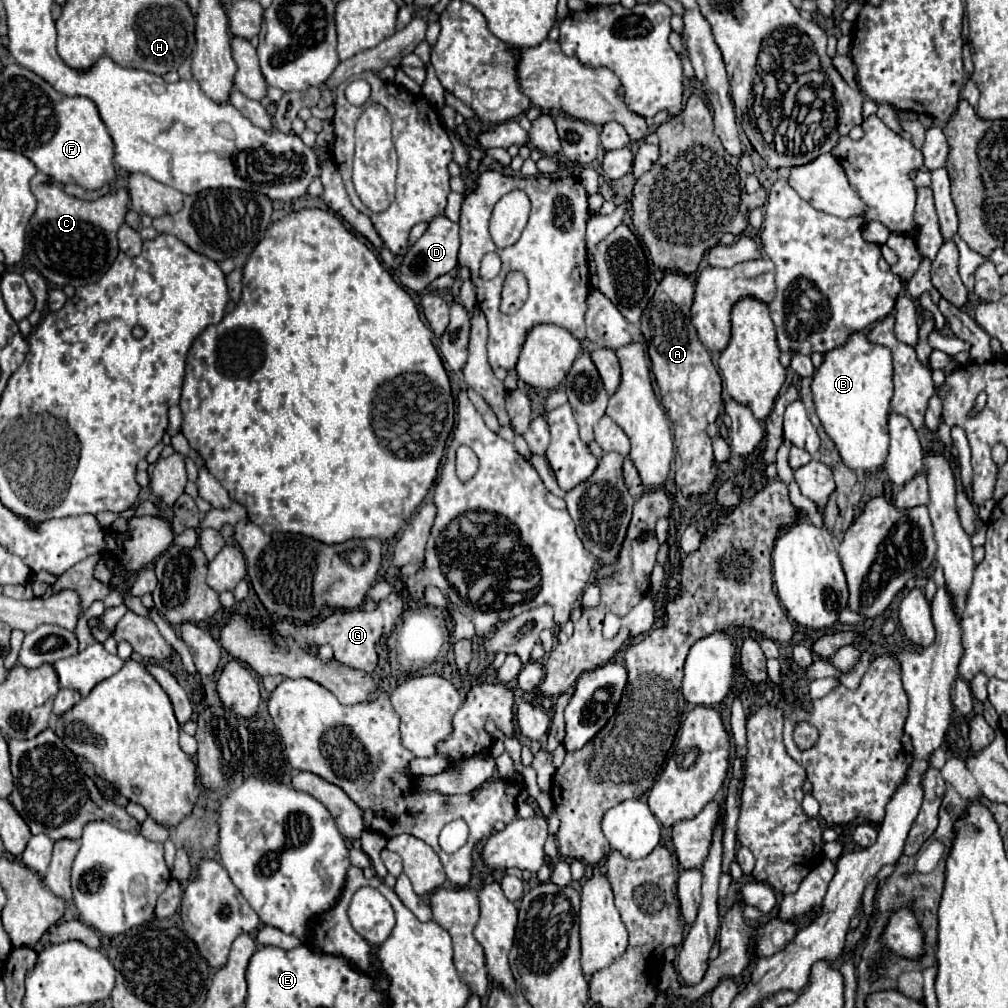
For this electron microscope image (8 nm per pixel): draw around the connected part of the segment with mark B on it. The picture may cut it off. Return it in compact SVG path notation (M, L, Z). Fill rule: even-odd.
M855 332L843 346L823 354L821 366L813 376L813 402L825 432L835 442L843 462L855 472L871 472L883 466L889 434L887 416L893 396L891 352L885 346L867 342L865 332Z

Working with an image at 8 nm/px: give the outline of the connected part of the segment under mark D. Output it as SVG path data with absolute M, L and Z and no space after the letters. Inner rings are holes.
M445 214L435 216L425 234L409 248L405 254L401 266L399 266L399 280L403 286L421 292L425 286L429 286L437 276L451 272L457 266L457 250L459 250L459 224L451 222Z

